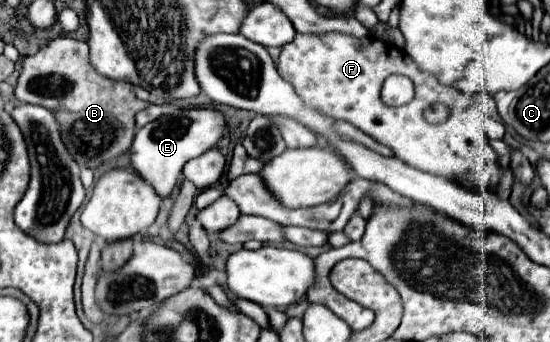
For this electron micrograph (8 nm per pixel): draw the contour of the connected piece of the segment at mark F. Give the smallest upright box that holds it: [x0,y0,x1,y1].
[277,31,497,191]

